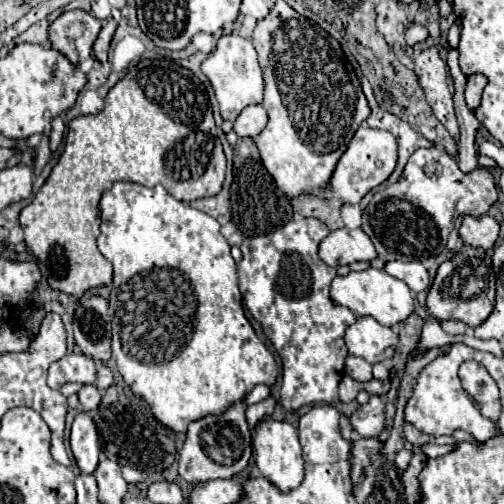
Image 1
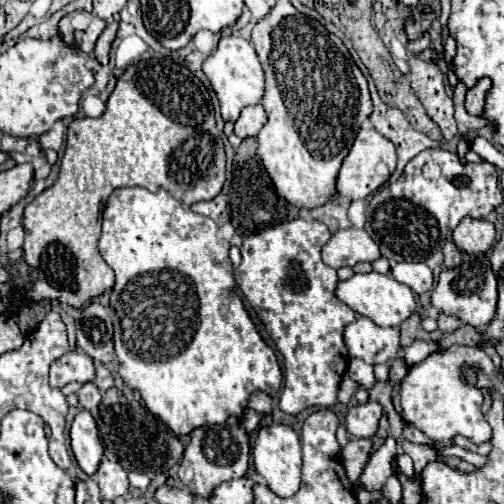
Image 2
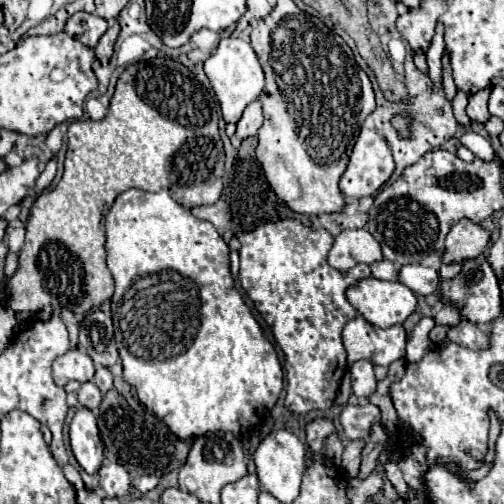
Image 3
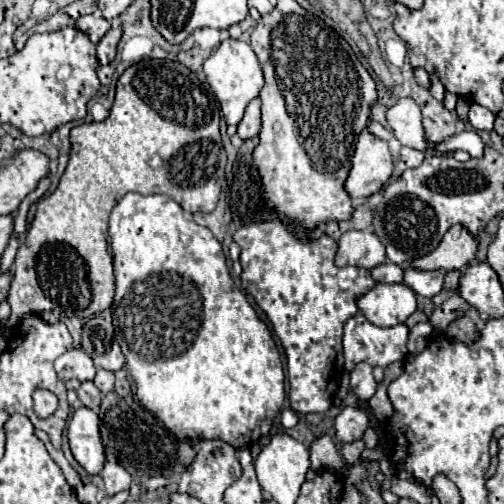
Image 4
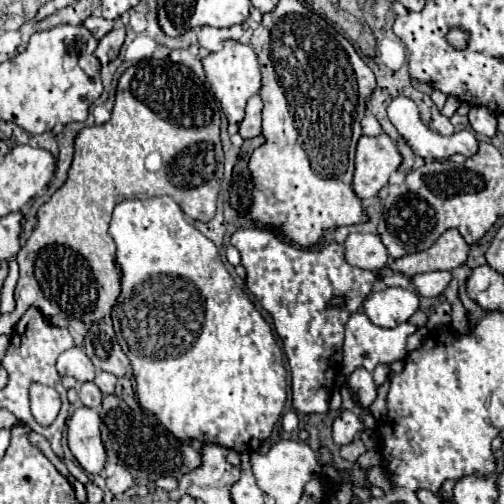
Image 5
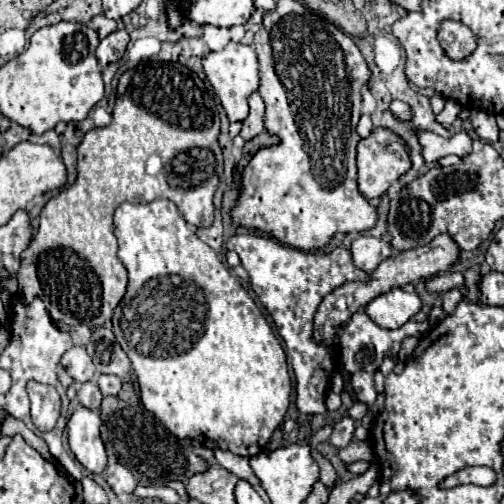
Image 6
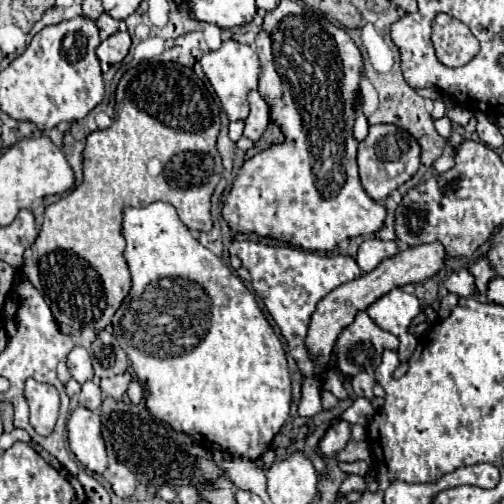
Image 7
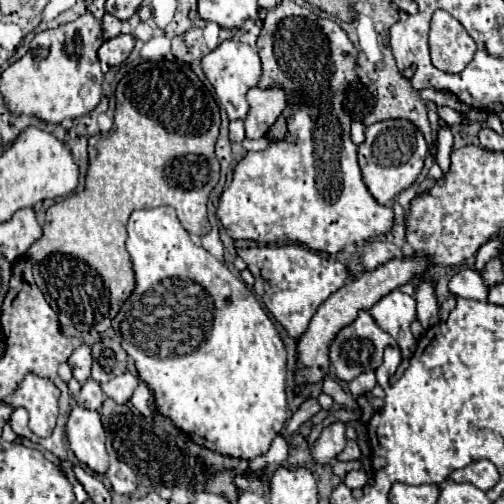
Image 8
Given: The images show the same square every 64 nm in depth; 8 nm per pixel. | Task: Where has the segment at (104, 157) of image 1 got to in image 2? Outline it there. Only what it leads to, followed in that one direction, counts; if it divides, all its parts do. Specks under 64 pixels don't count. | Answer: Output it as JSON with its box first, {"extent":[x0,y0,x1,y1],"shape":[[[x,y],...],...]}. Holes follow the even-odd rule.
{"extent":[22,58,226,308],"shape":[[[150,58],[150,60],[142,60],[134,66],[128,66],[124,70],[124,74],[118,78],[118,84],[114,88],[114,92],[110,94],[108,102],[106,102],[106,112],[100,116],[100,118],[74,118],[68,126],[68,136],[66,136],[66,152],[64,152],[64,158],[62,158],[62,164],[60,164],[60,174],[56,178],[56,182],[42,190],[26,208],[24,208],[24,218],[22,218],[22,226],[26,230],[26,242],[24,242],[24,258],[28,262],[28,266],[32,268],[34,272],[34,284],[28,292],[28,296],[36,302],[40,300],[60,300],[60,302],[66,302],[74,308],[82,308],[84,304],[92,302],[96,296],[100,296],[102,292],[110,290],[114,286],[114,272],[112,268],[104,262],[104,258],[100,256],[100,250],[98,250],[98,238],[100,238],[100,216],[102,216],[102,210],[106,206],[106,200],[108,196],[112,194],[112,190],[116,188],[124,188],[124,186],[142,186],[142,188],[148,188],[150,192],[158,190],[158,188],[164,188],[168,190],[176,200],[180,200],[182,204],[190,206],[194,202],[200,202],[200,200],[212,200],[214,196],[220,194],[222,190],[222,184],[224,184],[224,174],[226,174],[226,156],[224,156],[224,146],[222,146],[222,140],[220,140],[220,134],[218,134],[218,128],[216,128],[216,120],[214,120],[214,108],[212,108],[212,102],[210,102],[210,94],[206,90],[206,86],[184,66],[172,62],[170,58]]]}

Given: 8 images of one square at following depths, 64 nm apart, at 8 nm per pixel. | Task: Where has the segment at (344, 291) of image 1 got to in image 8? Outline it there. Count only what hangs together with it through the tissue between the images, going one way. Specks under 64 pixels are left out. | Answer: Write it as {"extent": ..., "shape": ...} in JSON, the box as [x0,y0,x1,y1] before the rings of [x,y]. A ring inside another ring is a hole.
{"extent":[370,290,416,338],"shape":[[[392,290],[370,308],[370,316],[384,332],[398,338],[402,332],[410,330],[410,324],[416,318],[416,300],[400,290]]]}

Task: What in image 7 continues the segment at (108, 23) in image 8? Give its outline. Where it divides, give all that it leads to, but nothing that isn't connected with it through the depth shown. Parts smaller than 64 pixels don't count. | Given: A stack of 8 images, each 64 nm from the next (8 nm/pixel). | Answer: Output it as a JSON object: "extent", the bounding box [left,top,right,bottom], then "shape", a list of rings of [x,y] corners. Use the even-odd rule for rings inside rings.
{"extent":[94,14,120,40],"shape":[[[102,14],[94,24],[96,24],[98,30],[100,30],[100,38],[106,40],[108,36],[112,36],[112,34],[118,30],[118,24],[120,24],[120,22],[114,20],[114,18],[110,18],[108,14]]]}

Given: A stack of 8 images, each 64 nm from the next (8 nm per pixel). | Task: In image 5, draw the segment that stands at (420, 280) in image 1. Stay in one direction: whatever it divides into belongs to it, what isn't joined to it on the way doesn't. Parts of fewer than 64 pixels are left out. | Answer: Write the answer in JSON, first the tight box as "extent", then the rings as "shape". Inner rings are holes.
{"extent":[410,272,452,298],"shape":[[[426,272],[426,274],[416,274],[410,280],[416,286],[416,292],[420,296],[436,298],[448,286],[448,282],[452,280],[452,274],[450,272]]]}

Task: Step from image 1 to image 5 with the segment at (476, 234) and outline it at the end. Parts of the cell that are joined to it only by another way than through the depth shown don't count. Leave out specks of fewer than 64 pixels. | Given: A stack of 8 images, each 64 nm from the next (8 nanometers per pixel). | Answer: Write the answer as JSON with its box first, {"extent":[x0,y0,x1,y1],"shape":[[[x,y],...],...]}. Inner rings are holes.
{"extent":[392,228,470,276],"shape":[[[452,228],[444,232],[430,250],[394,260],[392,270],[404,272],[406,276],[434,272],[434,270],[454,270],[466,262],[468,252],[470,252],[468,242],[460,236],[460,232]]]}

